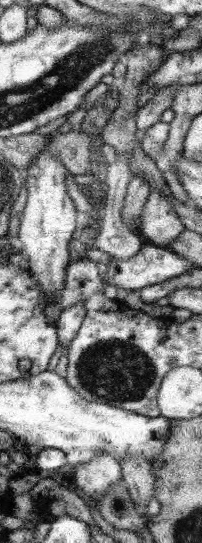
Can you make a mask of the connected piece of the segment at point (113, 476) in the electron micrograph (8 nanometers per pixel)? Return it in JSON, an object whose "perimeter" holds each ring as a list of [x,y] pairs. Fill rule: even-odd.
{"perimeter":[[[106,451],[96,453],[74,471],[78,492],[87,502],[95,504],[108,487],[121,481],[121,461]]]}

